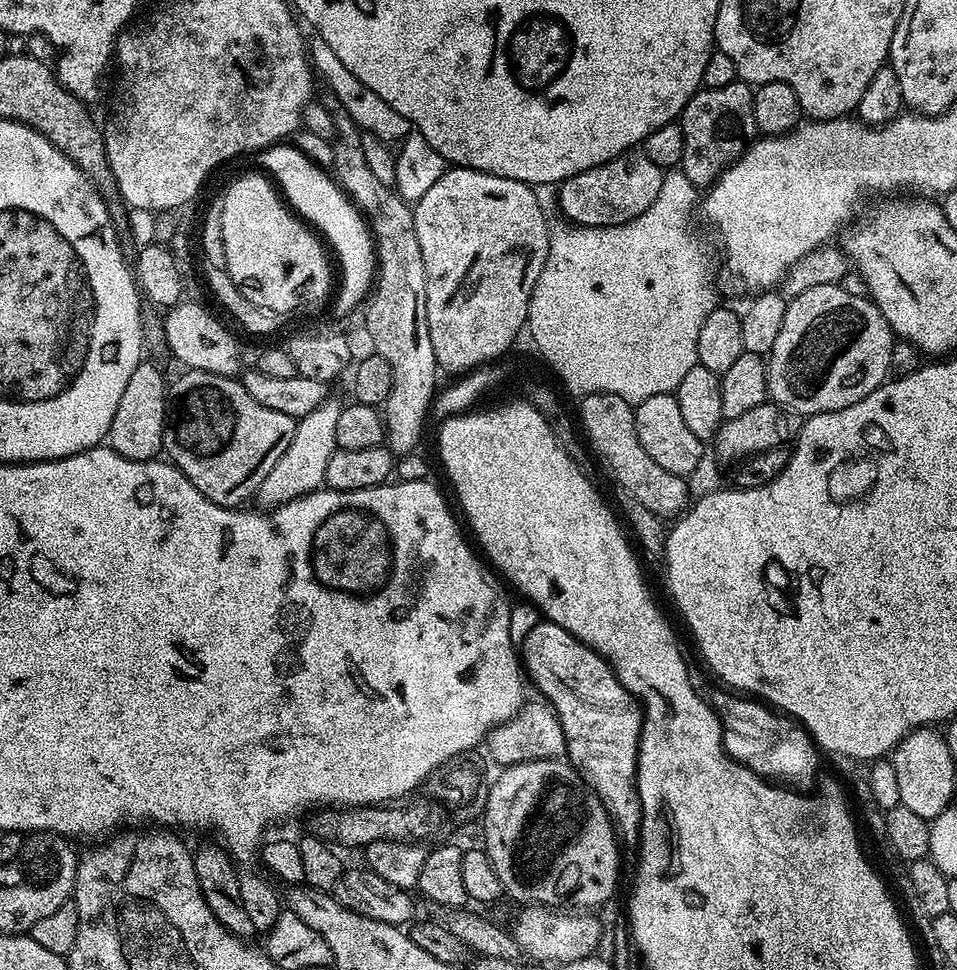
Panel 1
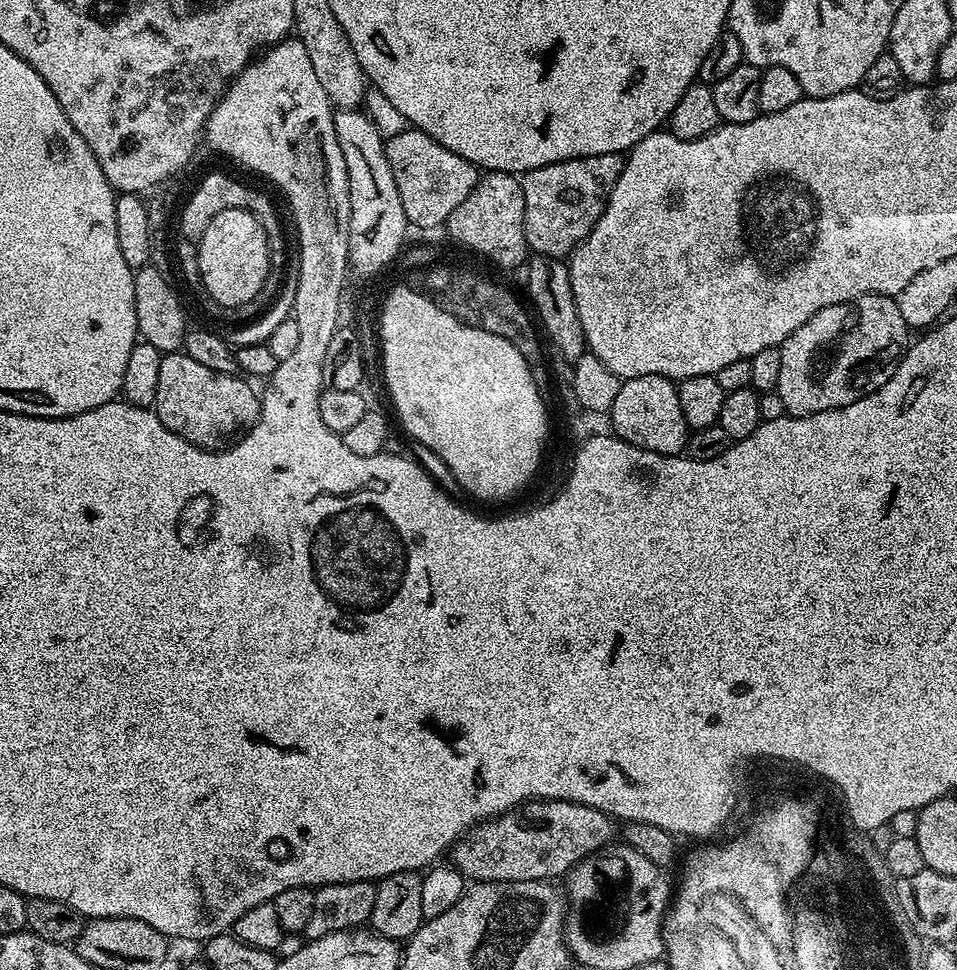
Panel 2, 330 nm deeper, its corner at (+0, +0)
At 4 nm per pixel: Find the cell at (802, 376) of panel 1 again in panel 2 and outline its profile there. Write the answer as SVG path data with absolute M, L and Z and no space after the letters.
M859 296L826 310L818 310L810 322L798 326L790 338L780 345L782 367L776 393L782 398L785 413L790 416L809 416L822 410L834 410L858 402L858 398L877 392L894 374L900 359L910 347L910 329L898 310L895 299L890 296Z

